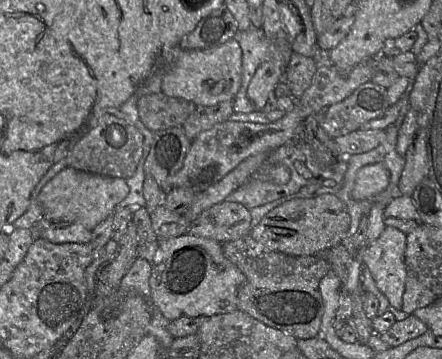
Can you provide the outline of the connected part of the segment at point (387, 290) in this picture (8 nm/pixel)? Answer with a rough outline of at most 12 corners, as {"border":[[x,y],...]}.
{"border":[[385,226],[355,255],[401,310],[406,234]]}

